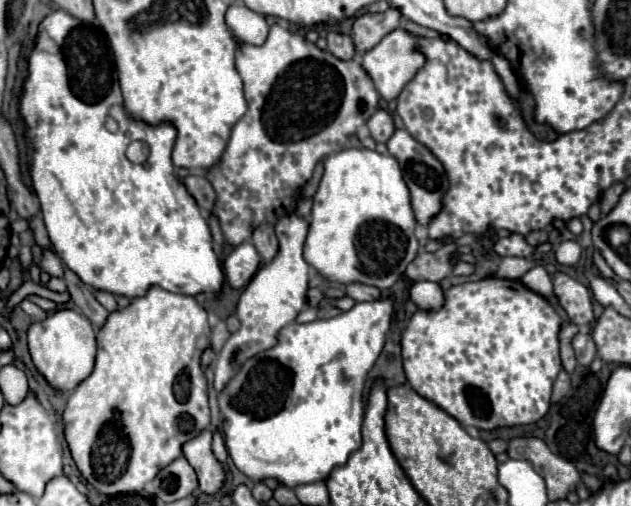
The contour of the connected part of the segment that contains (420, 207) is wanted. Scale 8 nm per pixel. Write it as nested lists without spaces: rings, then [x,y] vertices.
[[[396,130],[390,140],[386,142],[388,152],[398,160],[400,168],[402,168],[402,178],[410,190],[410,200],[412,200],[412,210],[414,216],[420,224],[428,224],[432,216],[438,214],[438,208],[442,204],[442,196],[448,188],[448,180],[446,180],[446,172],[442,168],[442,164],[438,162],[438,158],[420,142],[416,142],[406,130]]]

